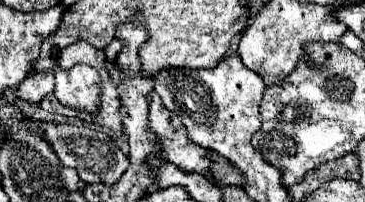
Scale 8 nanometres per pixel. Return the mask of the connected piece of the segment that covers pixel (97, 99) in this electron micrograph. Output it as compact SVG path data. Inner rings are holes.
M59 53L53 55L53 63L55 63L55 91L53 91L53 95L65 107L71 107L71 109L77 109L77 111L87 111L89 115L97 115L99 107L101 107L101 79L99 79L99 73L89 65L75 65L71 69L61 69L57 59L59 59Z

